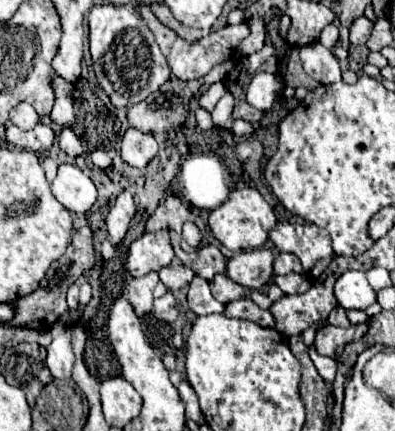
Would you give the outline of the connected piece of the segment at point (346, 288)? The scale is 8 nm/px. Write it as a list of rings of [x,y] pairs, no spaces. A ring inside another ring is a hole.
[[[346,271],[334,285],[334,295],[344,309],[366,309],[376,301],[364,271]]]

